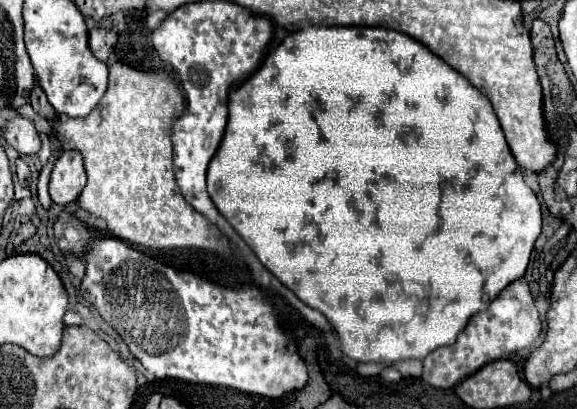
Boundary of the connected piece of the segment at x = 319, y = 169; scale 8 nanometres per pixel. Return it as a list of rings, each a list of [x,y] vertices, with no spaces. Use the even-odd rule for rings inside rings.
[[[305,24],[287,35],[245,85],[229,95],[229,121],[207,169],[207,187],[217,209],[253,249],[263,267],[305,305],[321,311],[333,323],[343,353],[363,363],[425,359],[433,349],[451,345],[475,313],[485,311],[499,291],[525,275],[529,255],[541,233],[539,199],[511,157],[489,99],[417,39],[379,27]]]

